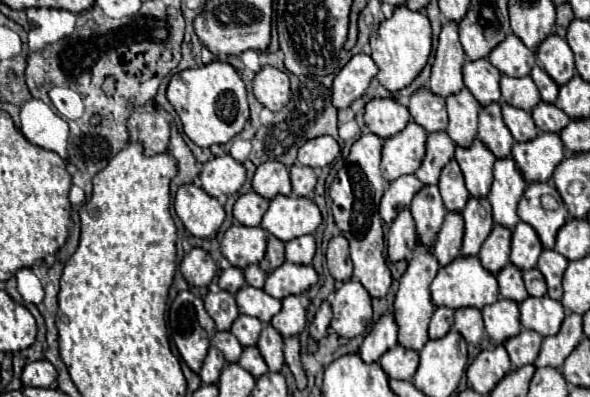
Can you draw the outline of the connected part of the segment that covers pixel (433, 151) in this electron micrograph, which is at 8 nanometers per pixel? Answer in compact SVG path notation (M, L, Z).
M444 131L428 133L428 139L426 139L426 155L422 159L420 169L414 175L424 185L438 183L438 173L454 157L454 149L456 149L456 145L452 143L452 139Z

